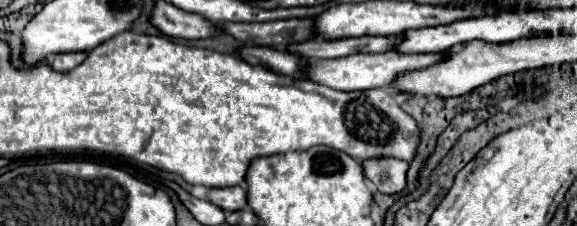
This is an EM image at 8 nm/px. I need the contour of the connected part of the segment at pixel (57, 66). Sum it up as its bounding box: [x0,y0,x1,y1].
[50,52,86,72]

